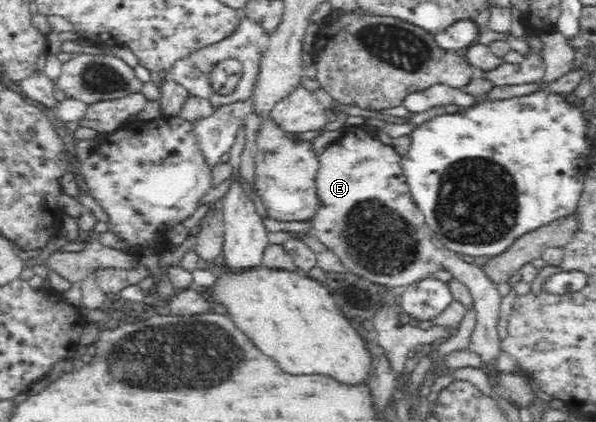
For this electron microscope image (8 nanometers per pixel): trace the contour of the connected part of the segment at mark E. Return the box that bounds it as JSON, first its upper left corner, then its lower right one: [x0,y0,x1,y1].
[310,125,506,372]

